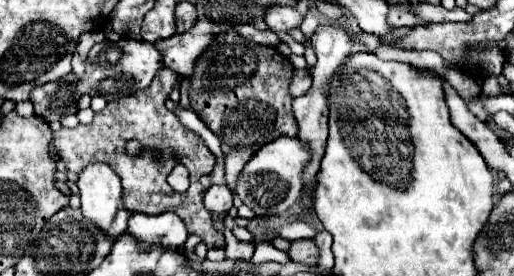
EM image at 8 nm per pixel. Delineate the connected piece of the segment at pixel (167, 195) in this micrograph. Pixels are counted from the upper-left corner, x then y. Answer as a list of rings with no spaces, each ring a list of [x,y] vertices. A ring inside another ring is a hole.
[[[165,68],[165,72],[157,74],[157,80],[145,88],[145,92],[135,92],[127,98],[121,98],[117,102],[111,102],[101,112],[95,114],[95,120],[91,124],[79,124],[77,128],[61,128],[53,134],[53,146],[57,148],[57,154],[61,162],[73,170],[75,174],[81,172],[81,168],[89,162],[105,162],[109,164],[115,174],[123,182],[123,204],[129,212],[145,212],[145,214],[161,214],[161,212],[177,212],[181,220],[185,222],[189,234],[197,234],[203,238],[203,242],[211,246],[223,248],[223,234],[215,232],[211,224],[211,214],[203,204],[203,186],[199,178],[203,174],[209,174],[215,166],[215,156],[209,152],[201,136],[197,136],[193,130],[185,128],[179,118],[165,108],[165,100],[169,98],[173,86],[179,82],[177,72]],[[127,140],[139,140],[145,150],[139,156],[127,156],[125,142]],[[175,162],[183,162],[189,170],[191,188],[185,194],[173,192],[173,188],[167,184],[167,176],[173,170]]]

